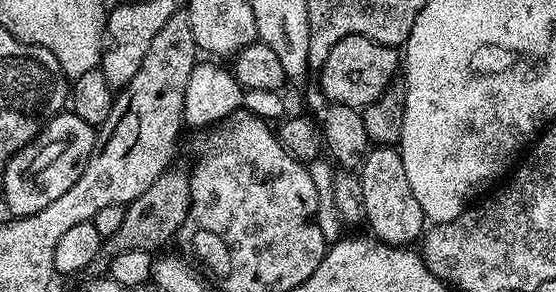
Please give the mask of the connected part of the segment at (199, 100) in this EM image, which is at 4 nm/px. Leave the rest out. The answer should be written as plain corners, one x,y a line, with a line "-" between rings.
199,62
193,67
193,73
187,82
184,123
188,127
190,124
193,128
205,130
210,126
216,126
224,122
232,112
242,111
243,105
248,111
254,112
255,115
264,118
266,121
277,122
286,115
283,97
284,95
281,92
268,92
267,90
246,91
241,87
241,83
235,79
228,67
220,68
217,64

